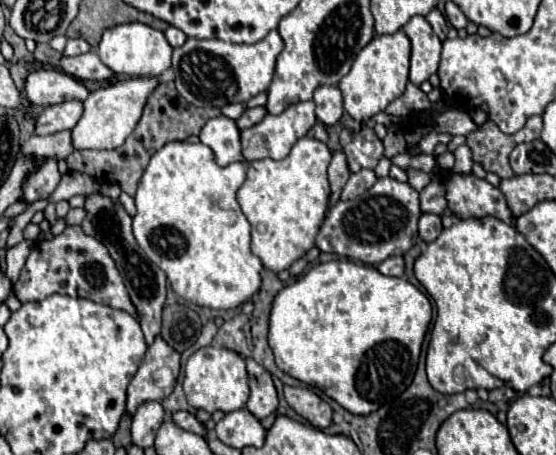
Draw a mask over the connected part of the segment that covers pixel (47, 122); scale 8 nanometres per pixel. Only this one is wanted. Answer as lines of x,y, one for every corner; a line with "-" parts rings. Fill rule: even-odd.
78,100
46,106
34,120
34,134
48,136
62,130
72,130
72,126
80,118
80,110
82,110
82,102

